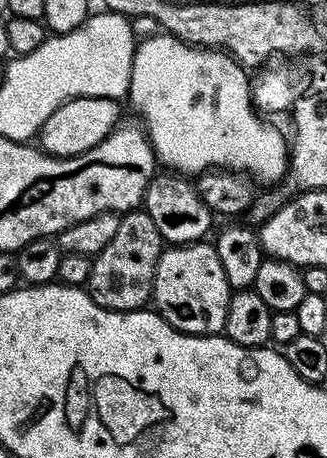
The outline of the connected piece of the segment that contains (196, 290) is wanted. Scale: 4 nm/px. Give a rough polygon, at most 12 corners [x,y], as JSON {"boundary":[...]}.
{"boundary":[[209,242],[170,245],[152,307],[185,335],[223,334],[231,294]]}

